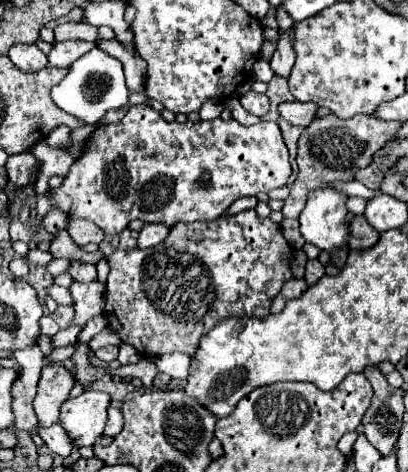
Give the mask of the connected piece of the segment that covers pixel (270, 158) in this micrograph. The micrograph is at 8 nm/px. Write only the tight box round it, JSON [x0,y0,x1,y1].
[53,104,291,236]

